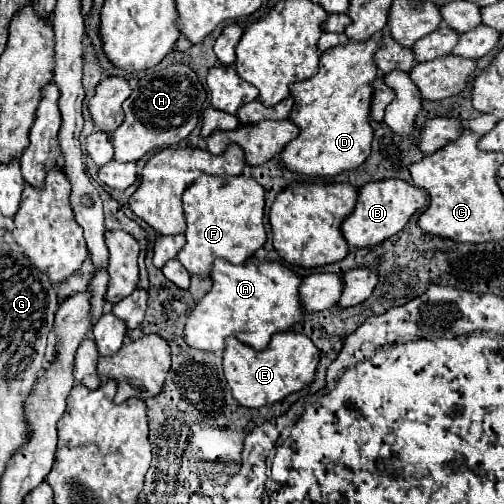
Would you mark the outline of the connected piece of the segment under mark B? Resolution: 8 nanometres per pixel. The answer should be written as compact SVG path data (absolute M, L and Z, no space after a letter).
M382 179L374 183L366 183L358 191L358 201L350 217L342 223L342 235L348 241L348 245L354 247L374 247L388 237L400 233L408 219L422 209L426 203L426 195L420 187L414 187L402 179Z

